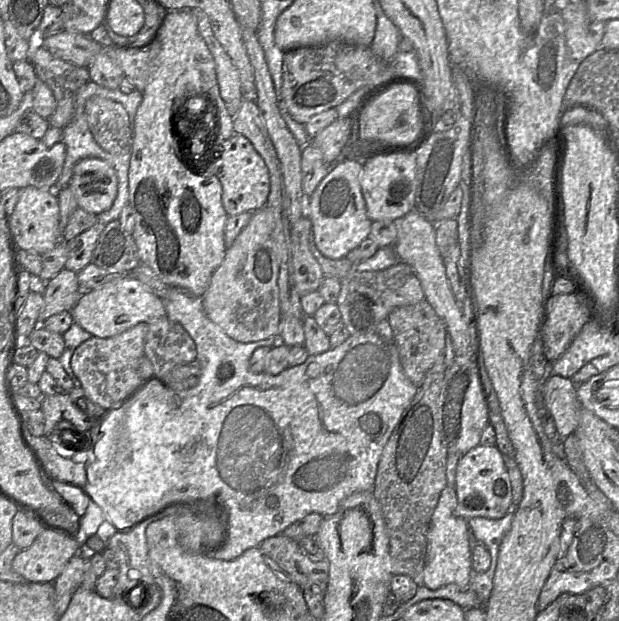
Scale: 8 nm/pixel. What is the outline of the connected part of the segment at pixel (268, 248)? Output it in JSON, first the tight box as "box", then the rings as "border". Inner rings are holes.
{"box":[201,206,282,343],"border":[[[264,206],[253,212],[251,220],[226,249],[223,261],[213,272],[201,296],[207,317],[238,342],[249,343],[279,336],[282,315],[277,284],[279,270],[273,238],[273,214]]]}

